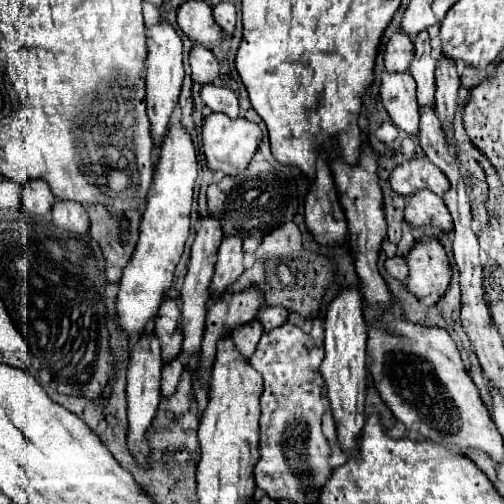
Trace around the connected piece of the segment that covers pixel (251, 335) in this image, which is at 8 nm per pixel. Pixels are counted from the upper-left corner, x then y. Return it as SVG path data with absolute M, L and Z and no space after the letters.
M258 318L246 322L246 326L238 326L238 328L232 332L232 338L234 338L234 342L236 342L236 348L240 350L240 354L242 354L244 358L250 358L250 356L254 354L256 344L258 344L262 332L264 332L264 330L262 330L262 324L260 324Z

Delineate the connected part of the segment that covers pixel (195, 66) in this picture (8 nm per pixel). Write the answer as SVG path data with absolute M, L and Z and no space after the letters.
M198 44L192 46L190 66L192 66L192 80L198 84L212 84L220 76L216 56L204 46Z

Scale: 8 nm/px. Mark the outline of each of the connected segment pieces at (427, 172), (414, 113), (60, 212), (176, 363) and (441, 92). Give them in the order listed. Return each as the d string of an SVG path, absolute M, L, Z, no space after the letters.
M414 158L398 164L390 174L390 184L404 198L408 198L420 188L428 188L434 194L442 196L450 186L444 172L428 158Z
M382 74L380 86L382 104L390 120L410 136L420 132L420 112L416 104L416 82L410 74Z
M56 200L52 206L52 222L70 234L86 234L90 228L90 220L86 214L86 208L78 202L68 200Z
M178 358L164 364L164 368L162 368L162 386L160 386L162 396L168 396L168 394L176 392L176 384L178 384L182 372L184 372L184 364Z
M440 54L436 62L436 116L442 122L454 118L458 86L460 78L456 74L456 60Z

